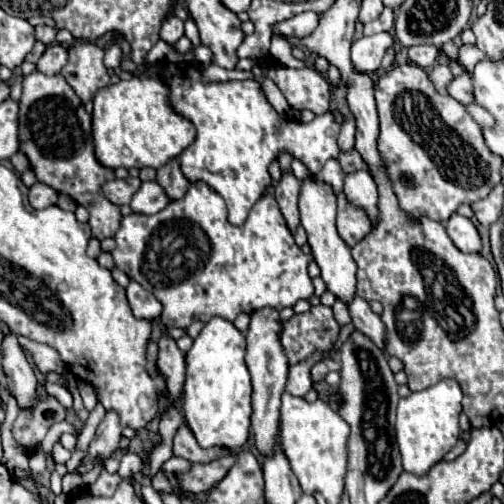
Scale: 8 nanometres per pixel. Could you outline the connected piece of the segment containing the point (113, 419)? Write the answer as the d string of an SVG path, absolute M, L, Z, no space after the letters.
M107 411L107 415L101 419L99 427L97 427L97 433L89 445L89 451L87 451L87 457L85 461L79 463L77 467L77 473L85 473L89 471L93 465L95 465L95 457L97 455L103 455L105 459L109 455L113 455L113 451L119 447L119 439L121 439L121 425L119 425L119 417L117 413L111 413Z

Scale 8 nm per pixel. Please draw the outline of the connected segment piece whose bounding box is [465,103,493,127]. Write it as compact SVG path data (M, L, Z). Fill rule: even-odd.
M471 103L471 105L465 105L467 113L471 113L471 117L481 125L481 127L493 127L493 117L483 109L479 107L477 103Z

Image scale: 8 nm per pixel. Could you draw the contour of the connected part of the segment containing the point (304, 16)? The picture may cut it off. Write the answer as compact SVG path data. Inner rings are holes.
M299 13L287 21L281 21L279 25L273 25L273 33L275 35L283 35L283 37L307 37L315 31L317 27L317 15L315 13Z

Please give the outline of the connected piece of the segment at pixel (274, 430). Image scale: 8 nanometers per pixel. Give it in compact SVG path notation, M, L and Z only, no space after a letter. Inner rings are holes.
M265 307L259 309L251 315L249 329L245 333L247 337L247 367L251 371L251 381L253 381L253 415L251 415L251 433L255 437L255 445L259 453L273 455L273 449L277 447L277 433L279 433L279 405L281 405L281 395L285 391L287 383L287 357L279 341L281 333L281 321L279 321L279 311Z

